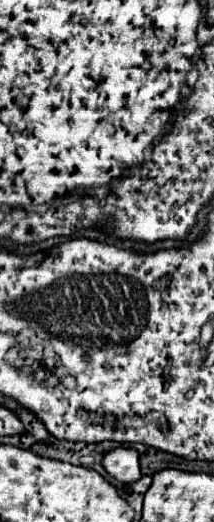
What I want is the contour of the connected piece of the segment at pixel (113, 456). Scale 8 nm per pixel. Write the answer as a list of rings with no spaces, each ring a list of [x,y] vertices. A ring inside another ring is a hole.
[[[113,448],[103,456],[103,468],[109,476],[113,476],[117,482],[131,484],[141,478],[139,470],[139,454],[133,448]]]

